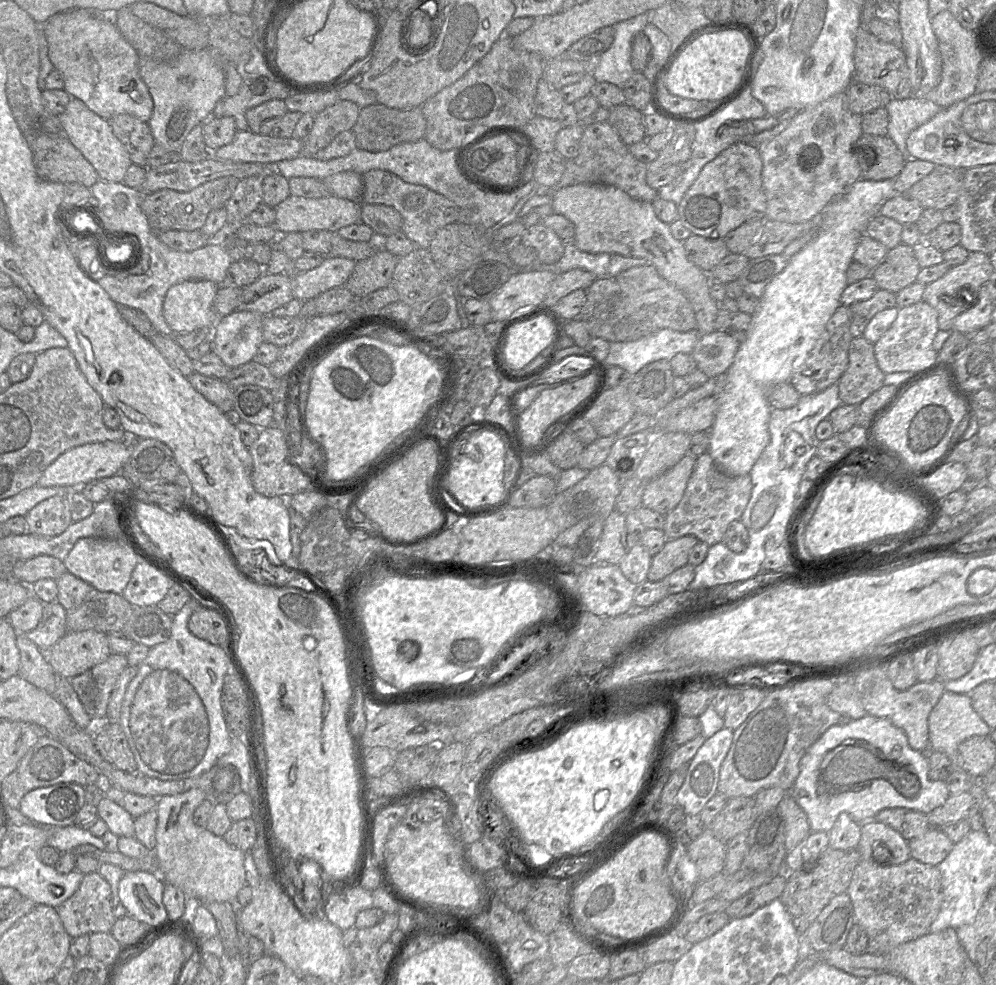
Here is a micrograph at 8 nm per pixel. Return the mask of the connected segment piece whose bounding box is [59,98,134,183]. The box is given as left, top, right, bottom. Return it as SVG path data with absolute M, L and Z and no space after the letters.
M71 98L65 111L59 115L63 134L95 168L99 180L122 183L132 163L124 145L114 135L108 120L90 110L82 101Z

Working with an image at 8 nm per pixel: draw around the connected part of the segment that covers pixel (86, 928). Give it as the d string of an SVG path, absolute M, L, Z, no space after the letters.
M98 872L84 875L77 891L56 910L72 939L84 934L110 933L116 921L111 887Z

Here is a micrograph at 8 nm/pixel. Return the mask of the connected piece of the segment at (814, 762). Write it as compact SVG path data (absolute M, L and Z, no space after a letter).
M870 715L854 719L846 725L830 727L801 759L800 773L791 792L807 815L812 832L827 833L841 813L850 814L858 823L874 820L880 811L889 808L904 808L929 814L951 796L944 781L930 779L928 757L909 745L905 732L888 719Z

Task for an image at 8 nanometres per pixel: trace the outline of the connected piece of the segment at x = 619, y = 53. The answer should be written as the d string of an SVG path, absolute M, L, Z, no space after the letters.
M643 13L613 25L614 41L600 55L593 71L596 82L610 82L621 90L635 72L631 64L632 41L638 33L643 33L650 22L650 14Z

